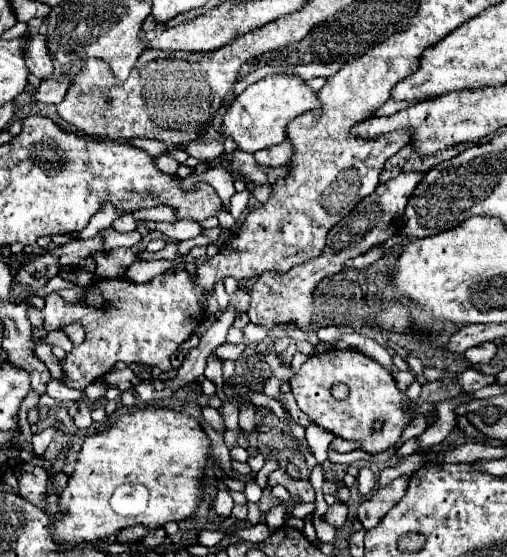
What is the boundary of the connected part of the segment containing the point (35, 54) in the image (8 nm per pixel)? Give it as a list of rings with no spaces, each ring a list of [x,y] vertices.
[[[34,33],[28,47],[26,47],[26,65],[30,69],[32,75],[36,75],[38,79],[52,75],[54,71],[54,63],[52,63],[52,55],[48,51],[46,39],[40,33]]]

